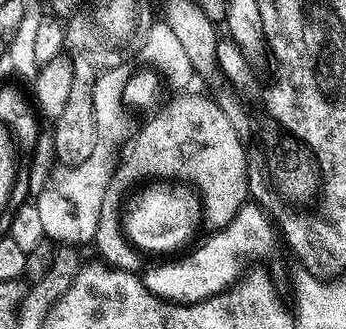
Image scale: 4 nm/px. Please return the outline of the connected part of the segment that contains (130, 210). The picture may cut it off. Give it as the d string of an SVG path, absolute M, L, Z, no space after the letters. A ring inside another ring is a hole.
M154 180L131 193L122 208L125 237L139 251L164 254L182 247L203 225L203 199L179 181Z

